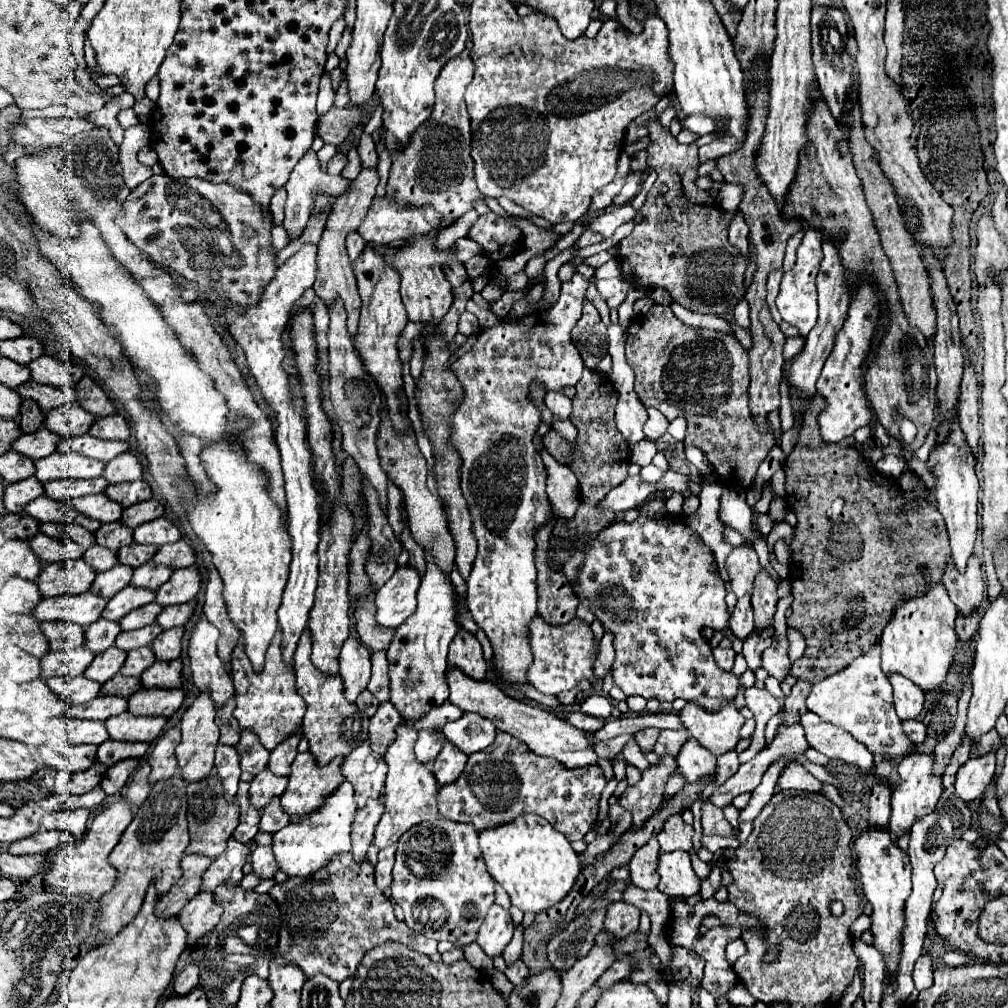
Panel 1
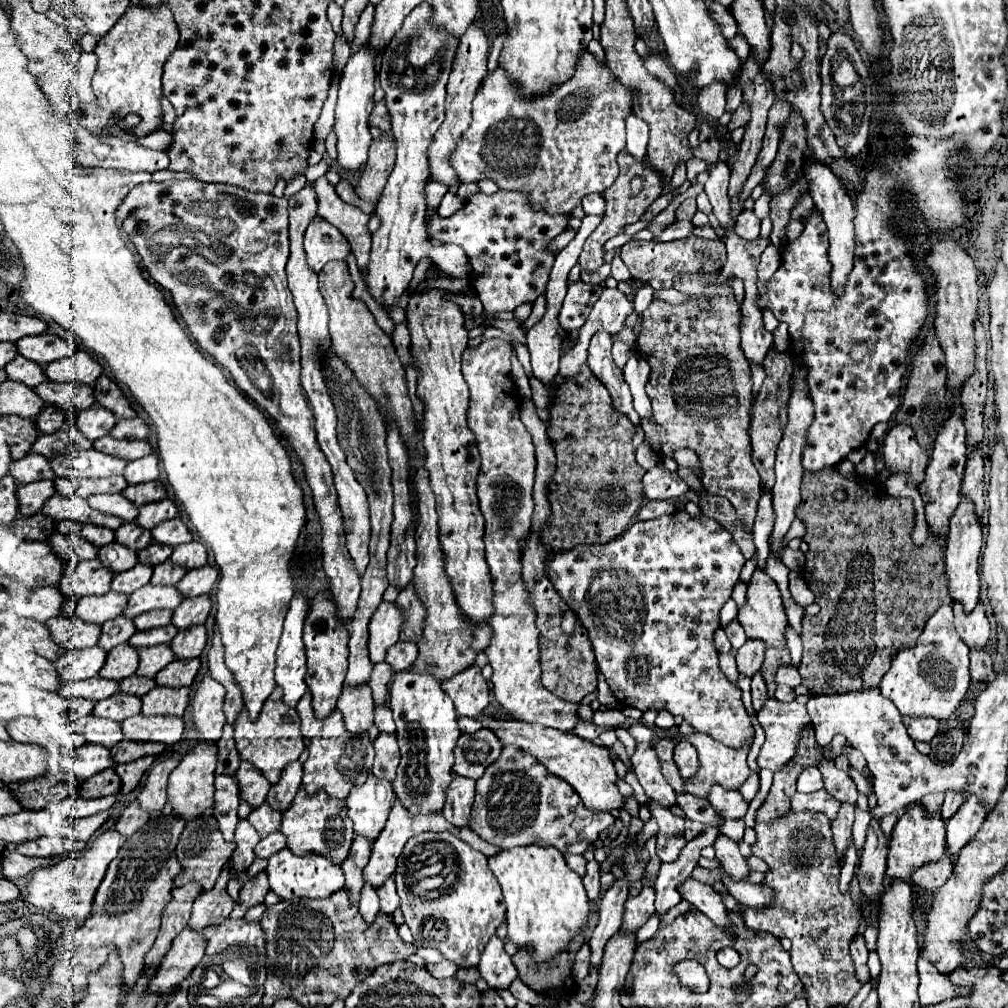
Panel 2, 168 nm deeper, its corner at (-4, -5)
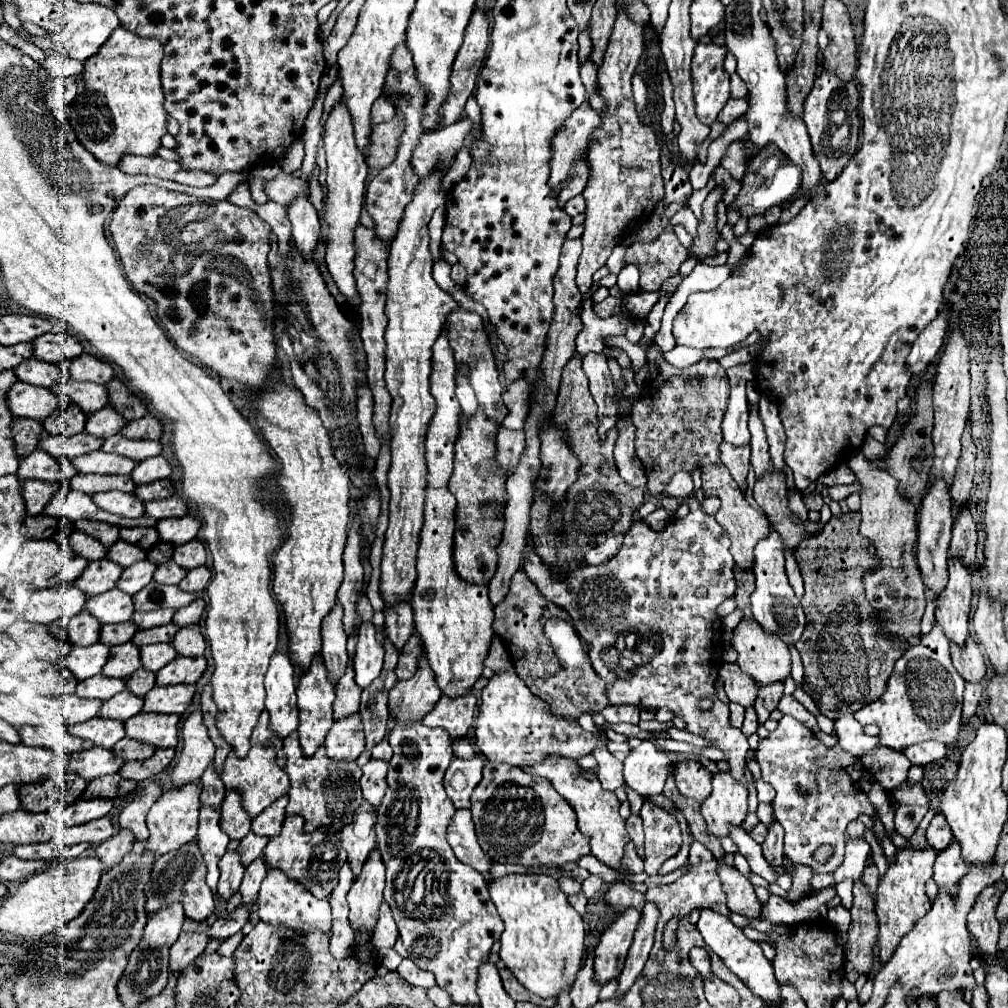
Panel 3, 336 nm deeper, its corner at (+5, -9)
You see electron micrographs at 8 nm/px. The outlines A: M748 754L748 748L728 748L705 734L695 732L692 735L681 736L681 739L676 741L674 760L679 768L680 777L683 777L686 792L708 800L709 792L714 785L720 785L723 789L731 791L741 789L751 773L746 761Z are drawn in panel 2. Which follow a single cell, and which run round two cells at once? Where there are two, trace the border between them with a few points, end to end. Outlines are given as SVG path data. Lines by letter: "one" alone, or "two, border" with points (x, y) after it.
A: two, border (681, 739), (688, 741), (696, 750), (698, 756), (697, 771), (689, 779), (684, 780)

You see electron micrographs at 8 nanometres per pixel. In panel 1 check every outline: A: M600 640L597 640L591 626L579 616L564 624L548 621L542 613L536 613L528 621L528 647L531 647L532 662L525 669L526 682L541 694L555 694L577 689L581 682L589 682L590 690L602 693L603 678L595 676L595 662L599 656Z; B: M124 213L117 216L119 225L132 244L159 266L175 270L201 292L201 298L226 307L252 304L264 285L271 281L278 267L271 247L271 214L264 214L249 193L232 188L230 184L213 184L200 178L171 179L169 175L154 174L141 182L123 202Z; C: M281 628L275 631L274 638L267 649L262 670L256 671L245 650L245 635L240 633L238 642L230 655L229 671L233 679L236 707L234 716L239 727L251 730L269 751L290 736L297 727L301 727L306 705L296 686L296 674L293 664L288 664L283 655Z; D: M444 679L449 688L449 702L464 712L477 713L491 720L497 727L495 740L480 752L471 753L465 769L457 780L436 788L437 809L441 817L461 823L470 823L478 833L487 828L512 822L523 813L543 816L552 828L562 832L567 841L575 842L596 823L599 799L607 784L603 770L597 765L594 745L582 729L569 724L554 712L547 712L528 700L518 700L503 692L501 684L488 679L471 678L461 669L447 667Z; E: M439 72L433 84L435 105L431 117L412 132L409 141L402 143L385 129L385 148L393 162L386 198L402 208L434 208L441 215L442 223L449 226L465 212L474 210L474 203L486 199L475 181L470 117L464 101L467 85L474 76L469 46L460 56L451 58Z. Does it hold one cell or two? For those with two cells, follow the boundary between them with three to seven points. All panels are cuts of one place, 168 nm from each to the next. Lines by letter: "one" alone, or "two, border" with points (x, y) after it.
A: one
B: one
C: one
D: two, border (497, 731), (510, 733), (532, 751), (554, 756), (566, 767), (596, 765)
E: one

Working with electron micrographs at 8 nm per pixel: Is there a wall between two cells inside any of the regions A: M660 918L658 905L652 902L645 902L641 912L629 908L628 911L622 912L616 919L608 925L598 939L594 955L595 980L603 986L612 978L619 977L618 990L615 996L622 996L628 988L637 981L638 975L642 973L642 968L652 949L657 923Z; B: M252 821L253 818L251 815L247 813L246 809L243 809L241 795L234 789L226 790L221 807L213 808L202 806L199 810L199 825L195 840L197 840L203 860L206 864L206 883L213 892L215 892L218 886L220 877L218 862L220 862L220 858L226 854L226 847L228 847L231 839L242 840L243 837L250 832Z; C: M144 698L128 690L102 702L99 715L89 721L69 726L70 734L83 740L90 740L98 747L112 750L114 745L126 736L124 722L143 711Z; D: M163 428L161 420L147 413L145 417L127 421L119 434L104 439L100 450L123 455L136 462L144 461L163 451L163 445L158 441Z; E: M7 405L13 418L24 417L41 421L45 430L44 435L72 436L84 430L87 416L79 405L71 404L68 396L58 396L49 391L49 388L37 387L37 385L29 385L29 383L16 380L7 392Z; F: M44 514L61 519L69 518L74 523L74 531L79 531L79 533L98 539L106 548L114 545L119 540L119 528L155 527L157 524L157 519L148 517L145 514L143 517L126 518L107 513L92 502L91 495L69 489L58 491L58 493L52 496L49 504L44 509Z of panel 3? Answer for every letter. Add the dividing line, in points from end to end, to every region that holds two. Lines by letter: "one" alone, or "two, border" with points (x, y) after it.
A: two, border (641, 912), (632, 942), (626, 953), (620, 974), (617, 976)
B: two, border (219, 808), (220, 815), (218, 819), (220, 826), (230, 839)
C: two, border (96, 716), (117, 719), (123, 722)
D: two, border (118, 434), (129, 438), (157, 440)
E: two, border (70, 404), (54, 409), (41, 421)
F: two, border (73, 522), (78, 519), (92, 519), (115, 524), (119, 527)

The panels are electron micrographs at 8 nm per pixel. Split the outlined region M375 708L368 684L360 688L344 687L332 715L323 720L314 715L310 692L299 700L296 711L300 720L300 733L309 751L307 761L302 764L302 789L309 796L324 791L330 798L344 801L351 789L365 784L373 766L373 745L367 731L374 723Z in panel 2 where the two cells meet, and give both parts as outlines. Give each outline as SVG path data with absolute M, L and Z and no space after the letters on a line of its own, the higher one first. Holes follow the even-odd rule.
M368 684L360 688L344 687L336 708L340 711L348 737L362 737L374 723L376 706Z
M310 692L305 693L296 707L300 720L300 733L309 757L303 767L302 789L315 796L317 792L324 791L327 795L338 801L346 800L351 789L365 784L370 776L373 766L373 745L367 734L362 737L348 737L344 729L344 721L340 711L335 708L330 717L319 720L312 709Z

